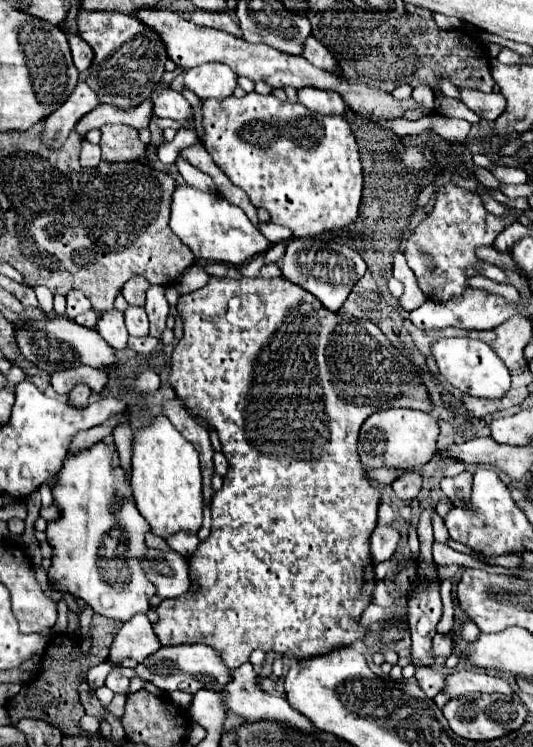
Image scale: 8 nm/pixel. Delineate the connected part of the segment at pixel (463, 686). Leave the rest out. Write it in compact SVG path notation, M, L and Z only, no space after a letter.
M459 671L455 675L447 677L445 683L445 693L451 697L461 697L467 693L503 693L503 695L513 695L513 689L509 687L507 681L499 677L489 677L479 671Z

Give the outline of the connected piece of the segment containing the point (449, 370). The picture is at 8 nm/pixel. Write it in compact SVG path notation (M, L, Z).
M449 337L441 339L439 343L433 345L433 355L439 365L441 375L459 391L473 395L473 397L491 397L499 399L509 391L511 385L511 375L503 361L495 355L495 351L477 339L467 339L467 337Z

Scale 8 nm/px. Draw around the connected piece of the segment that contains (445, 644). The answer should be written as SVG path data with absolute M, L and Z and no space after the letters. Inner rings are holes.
M435 635L433 637L433 653L435 653L435 661L437 665L445 665L447 657L453 651L453 637L451 635Z

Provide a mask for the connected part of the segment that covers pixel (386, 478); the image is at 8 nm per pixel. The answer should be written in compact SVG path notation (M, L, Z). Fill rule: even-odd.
M367 469L367 479L371 481L377 481L379 485L391 485L399 475L403 475L407 471L401 471L401 469Z

